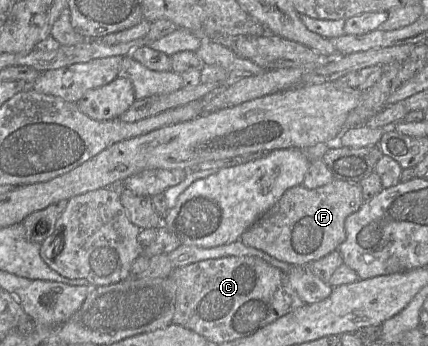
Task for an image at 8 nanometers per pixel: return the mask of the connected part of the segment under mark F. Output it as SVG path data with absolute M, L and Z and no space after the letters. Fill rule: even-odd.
M334 178L330 183L314 189L303 185L294 186L287 189L275 205L241 235L240 241L292 266L308 266L338 249L346 238L346 218L357 212L363 203L362 189L357 183Z

